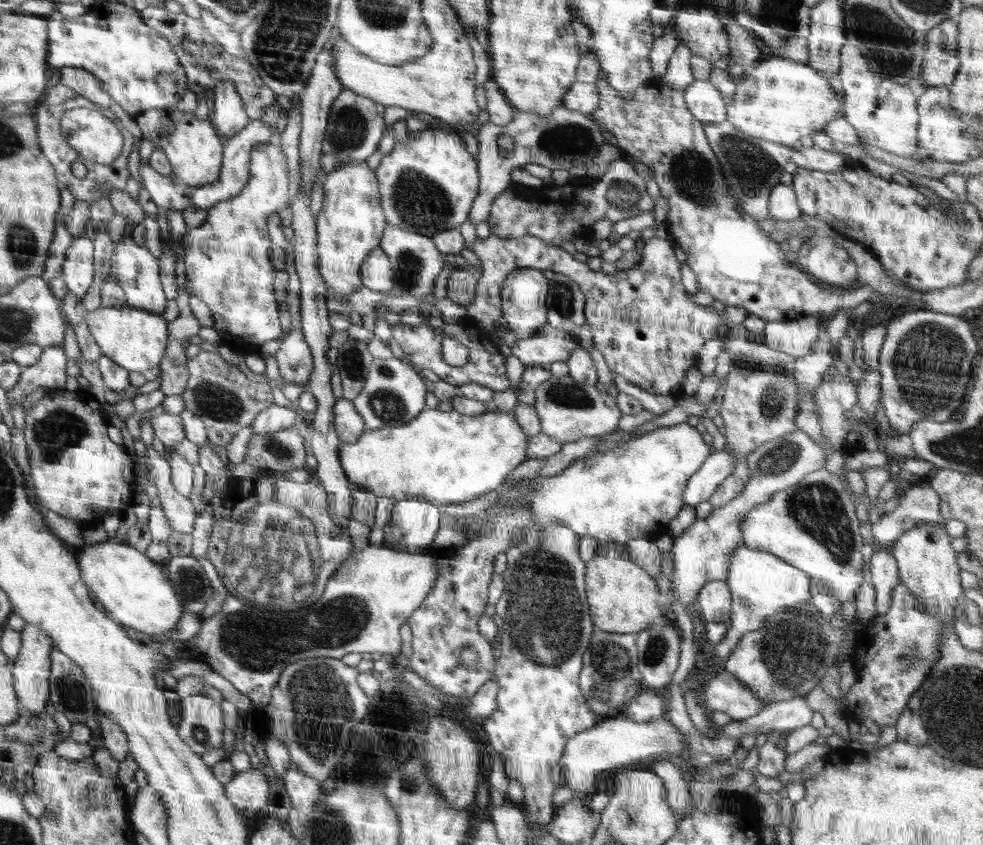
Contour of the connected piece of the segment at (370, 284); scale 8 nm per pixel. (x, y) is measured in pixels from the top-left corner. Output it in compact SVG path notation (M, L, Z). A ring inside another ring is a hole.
M379 246L361 264L361 281L364 287L379 293L389 293L394 288L391 262Z

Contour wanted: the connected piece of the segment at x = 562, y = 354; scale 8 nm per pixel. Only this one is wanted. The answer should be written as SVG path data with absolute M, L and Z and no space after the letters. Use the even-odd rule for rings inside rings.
M546 323L540 331L527 339L518 339L511 346L512 356L526 367L547 366L551 362L565 362L570 353L580 347L578 333L562 330Z

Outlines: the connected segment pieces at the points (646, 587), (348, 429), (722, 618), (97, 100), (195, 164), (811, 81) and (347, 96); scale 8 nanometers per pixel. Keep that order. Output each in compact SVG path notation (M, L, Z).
M620 552L594 556L586 563L585 580L589 613L593 626L599 631L638 634L664 614L664 601L657 582L627 556L622 558Z
M340 399L334 403L334 430L341 444L352 444L367 430L363 416L358 414L351 400Z
M725 581L707 582L694 602L701 621L728 623L731 618L731 592Z
M64 67L57 71L57 80L68 88L74 90L78 95L88 98L90 102L109 108L112 104L111 96L103 89L100 80L83 69L75 67Z
M164 107L140 112L135 115L135 121L142 130L143 139L148 139L155 149L164 151L180 182L197 187L212 184L220 176L224 145L208 119L200 120L194 112Z
M764 56L735 86L734 98L726 105L726 120L749 137L786 147L799 146L803 136L822 132L828 121L843 113L828 79L802 62Z
M343 90L334 99L327 120L325 137L322 140L320 162L323 168L323 176L344 163L365 163L368 156L376 152L383 138L383 133L386 131L384 109L383 104L372 102L371 98L360 96L350 90Z

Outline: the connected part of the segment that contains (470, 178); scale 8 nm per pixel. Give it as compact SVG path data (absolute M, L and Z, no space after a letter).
M434 128L411 134L406 142L397 142L375 170L387 222L430 238L445 230L458 229L469 218L472 203L479 193L479 170L466 147L460 134Z

